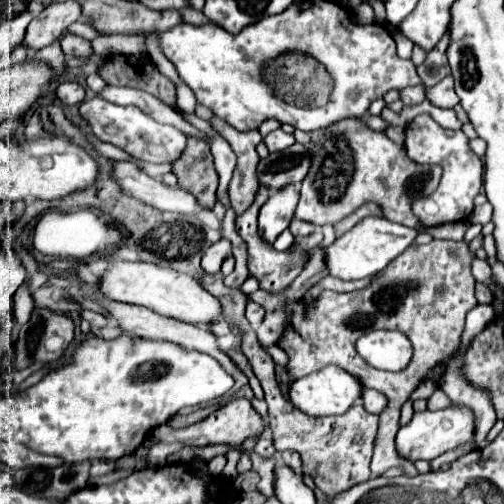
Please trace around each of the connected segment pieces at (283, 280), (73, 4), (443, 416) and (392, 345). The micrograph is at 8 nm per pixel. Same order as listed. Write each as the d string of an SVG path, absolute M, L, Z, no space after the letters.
M259 185L259 191L257 191L257 197L255 197L255 203L237 217L237 231L239 235L243 237L243 241L247 243L249 247L249 271L253 277L259 279L259 285L261 289L267 289L267 291L281 291L285 289L303 269L303 265L306 265L310 257L305 257L305 253L287 253L287 251L277 251L273 249L273 245L265 243L259 233L257 233L257 215L259 215L259 209L261 205L269 199L269 189L265 189L265 185Z
M77 1L53 3L41 13L41 17L29 23L27 35L21 45L29 47L31 51L39 51L57 41L65 33L65 29L79 17L81 17L81 7Z
M455 403L441 411L415 413L413 419L397 431L395 445L397 445L397 451L409 461L417 461L417 459L431 461L433 457L439 457L445 451L451 451L457 445L469 443L473 439L475 439L475 413L471 409L465 409L465 405Z
M369 331L357 341L357 353L375 367L375 347L381 347L377 359L385 371L401 371L413 357L411 341L399 331Z

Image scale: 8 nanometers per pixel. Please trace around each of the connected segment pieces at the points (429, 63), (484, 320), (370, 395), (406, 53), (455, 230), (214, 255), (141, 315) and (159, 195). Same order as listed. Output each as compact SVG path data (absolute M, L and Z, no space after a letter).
M445 33L445 37L437 43L437 47L427 53L427 59L423 65L417 67L417 73L423 81L423 85L427 87L433 87L437 85L439 81L443 81L449 73L449 63L447 63L447 55L445 55L445 49L449 45L449 33Z
M477 305L471 309L471 313L467 315L467 323L465 323L465 333L463 333L463 353L467 351L471 339L481 333L491 321L495 319L495 311L493 305Z
M363 389L361 401L363 401L365 411L369 411L369 413L373 413L373 415L377 415L377 413L381 413L381 409L385 409L385 395L379 393L379 391Z
M395 35L395 41L397 41L397 53L403 59L411 59L411 55L413 55L413 43L407 37L403 37L403 35Z
M453 223L453 225L441 225L441 227L435 227L435 229L429 229L429 233L433 235L433 239L463 239L465 237L465 231L467 231L467 225L465 223Z
M221 239L219 243L215 243L213 247L207 249L203 263L201 263L205 273L219 273L225 257L231 257L231 241L229 239Z
M101 299L103 307L111 313L111 317L119 323L119 327L125 331L125 333L133 333L137 337L145 337L145 339L155 339L155 341L169 341L169 343L175 343L175 345L181 345L185 349L193 349L193 351L201 351L201 353L207 353L207 355L213 355L217 361L221 361L221 365L233 375L235 383L237 383L237 389L241 385L247 383L247 375L233 363L233 359L219 347L219 341L217 337L211 333L211 329L207 327L199 327L199 325L191 325L191 323L185 323L185 321L179 321L179 319L173 319L173 317L165 317L165 315L159 315L151 309L145 309L145 307L139 307L139 305L127 305L127 303L117 303L117 301L109 301L109 299Z
M119 161L115 163L115 175L125 193L161 209L161 211L177 211L177 213L201 213L203 205L197 205L197 199L187 189L179 185L171 187L163 181L157 181L143 173L135 163Z

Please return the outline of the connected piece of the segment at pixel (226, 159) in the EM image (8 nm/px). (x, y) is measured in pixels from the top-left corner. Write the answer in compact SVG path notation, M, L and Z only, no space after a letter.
M181 113L191 125L195 125L201 133L205 133L209 137L209 145L211 145L211 153L215 157L215 169L219 175L219 185L216 192L217 198L224 204L226 209L230 207L230 200L227 193L227 185L233 177L233 169L235 169L235 163L237 163L237 157L235 153L231 151L229 143L209 125L209 121L203 121L195 115L187 115L187 113Z

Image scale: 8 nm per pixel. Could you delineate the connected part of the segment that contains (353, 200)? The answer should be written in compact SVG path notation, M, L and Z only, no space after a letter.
M343 119L321 131L295 131L295 139L305 145L313 157L309 175L301 183L301 199L295 219L317 227L335 225L365 203L377 203L383 217L407 227L421 229L413 215L413 201L437 189L443 169L441 165L419 165L411 161L403 145L393 143L385 133L371 131L359 119Z

